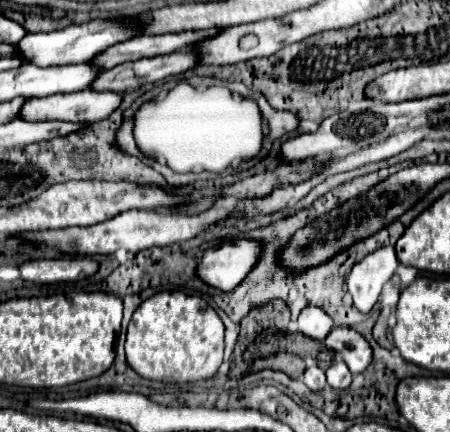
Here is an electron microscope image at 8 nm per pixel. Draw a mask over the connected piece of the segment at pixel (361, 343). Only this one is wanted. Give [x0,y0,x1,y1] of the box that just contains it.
[324,327,372,375]

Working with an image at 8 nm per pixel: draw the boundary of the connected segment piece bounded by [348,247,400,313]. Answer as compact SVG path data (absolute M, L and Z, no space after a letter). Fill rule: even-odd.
M380 247L352 267L348 275L348 291L360 313L368 313L374 307L384 283L394 275L398 265L394 247Z

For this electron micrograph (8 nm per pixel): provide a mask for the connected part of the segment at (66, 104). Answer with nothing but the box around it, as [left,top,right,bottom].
[20,89,122,123]

